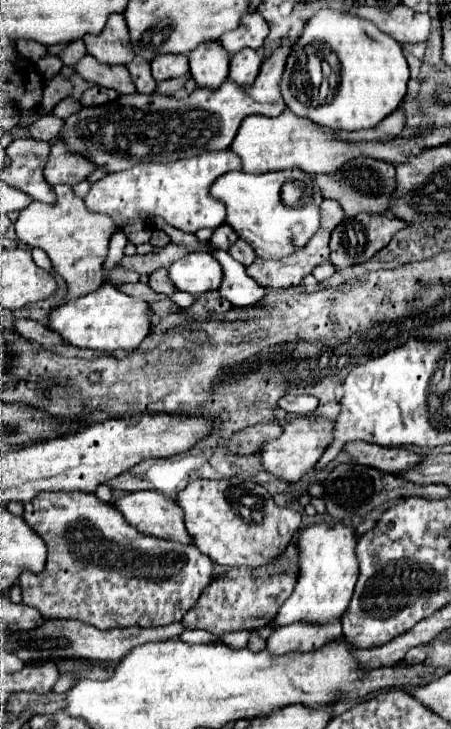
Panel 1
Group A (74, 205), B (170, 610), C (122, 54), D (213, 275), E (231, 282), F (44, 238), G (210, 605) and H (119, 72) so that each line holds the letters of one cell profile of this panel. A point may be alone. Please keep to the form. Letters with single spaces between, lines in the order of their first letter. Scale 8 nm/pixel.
A F
B
C
D
E
G
H

